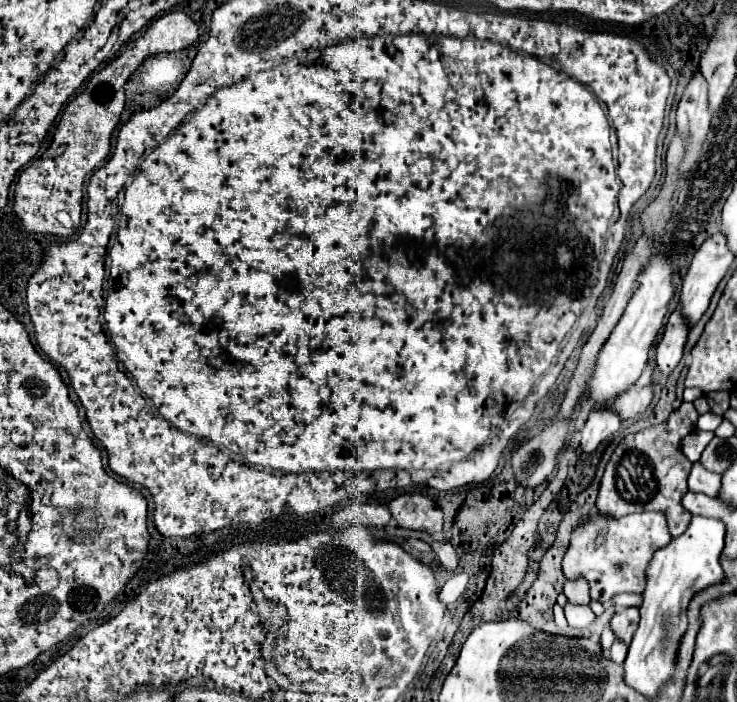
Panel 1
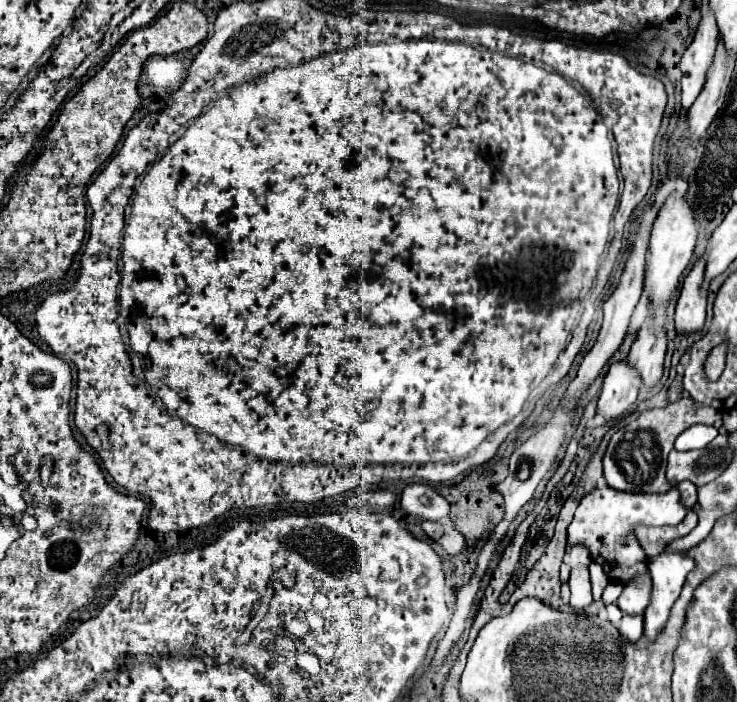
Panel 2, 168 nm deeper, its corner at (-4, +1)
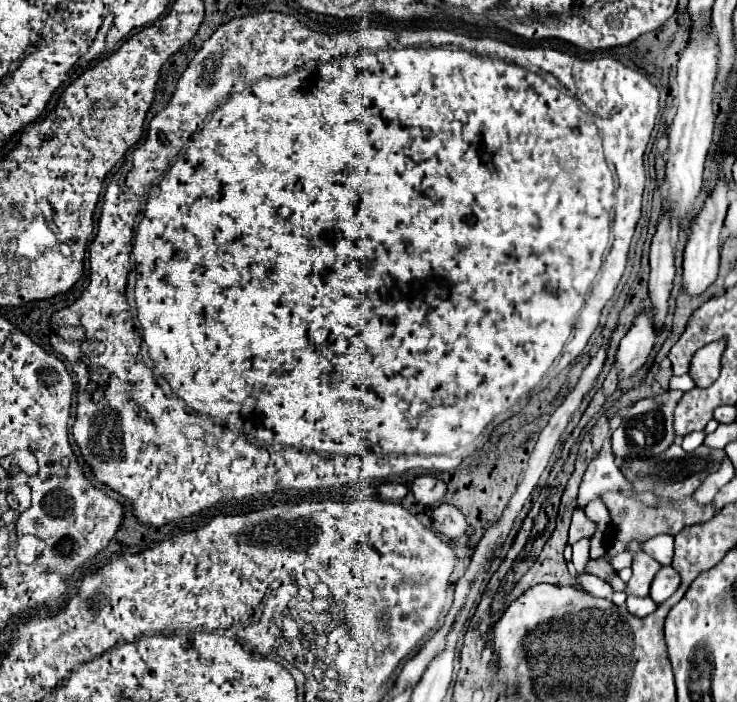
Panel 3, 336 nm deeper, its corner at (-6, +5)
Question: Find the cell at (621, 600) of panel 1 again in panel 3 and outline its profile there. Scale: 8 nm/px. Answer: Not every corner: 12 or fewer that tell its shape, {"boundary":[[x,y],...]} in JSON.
{"boundary":[[576,575],[576,585],[596,597],[612,597],[614,589],[598,577]]}

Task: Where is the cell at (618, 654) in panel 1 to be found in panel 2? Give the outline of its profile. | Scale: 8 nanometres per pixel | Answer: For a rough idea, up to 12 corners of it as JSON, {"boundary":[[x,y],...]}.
{"boundary":[[624,615],[618,631],[628,643],[642,637],[644,619]]}

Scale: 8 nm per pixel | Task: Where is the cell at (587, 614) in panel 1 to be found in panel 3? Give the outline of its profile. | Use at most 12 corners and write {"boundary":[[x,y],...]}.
{"boundary":[[590,539],[572,545],[572,563],[578,573],[584,573],[588,563]]}

